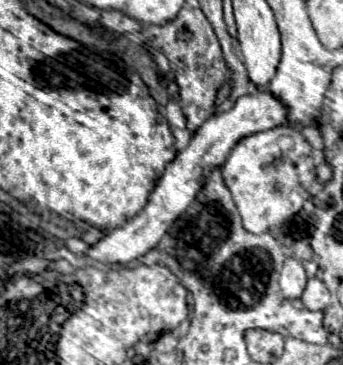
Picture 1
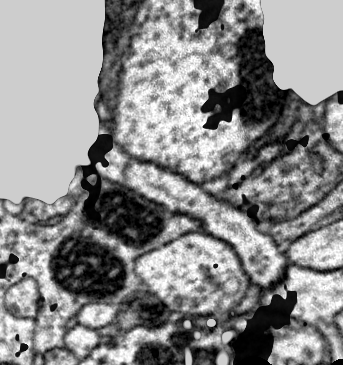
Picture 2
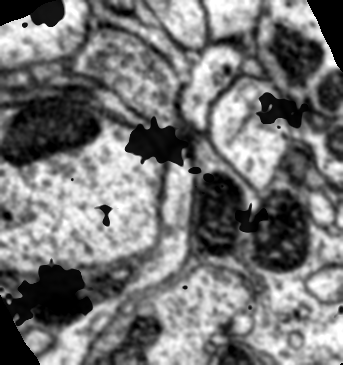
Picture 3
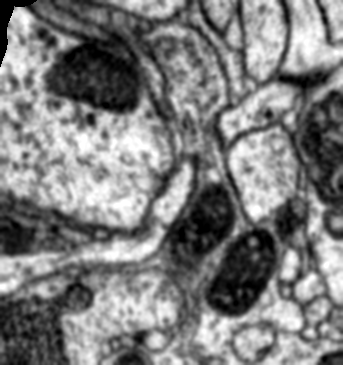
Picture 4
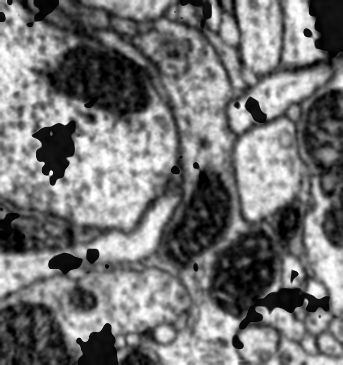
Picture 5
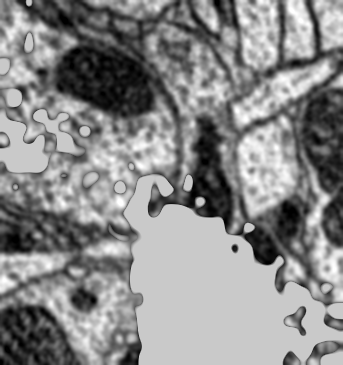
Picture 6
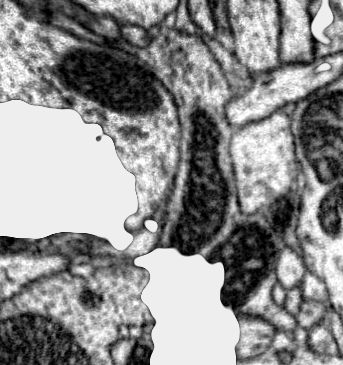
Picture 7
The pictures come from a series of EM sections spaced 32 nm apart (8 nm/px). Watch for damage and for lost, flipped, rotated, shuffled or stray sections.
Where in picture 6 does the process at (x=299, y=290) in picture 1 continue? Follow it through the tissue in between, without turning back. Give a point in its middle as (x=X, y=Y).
(x=294, y=274)

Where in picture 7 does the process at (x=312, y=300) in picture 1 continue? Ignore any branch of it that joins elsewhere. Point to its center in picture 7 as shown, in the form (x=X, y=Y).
(x=314, y=289)

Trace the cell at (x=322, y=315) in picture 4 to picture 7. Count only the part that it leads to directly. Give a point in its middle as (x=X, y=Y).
(x=312, y=313)

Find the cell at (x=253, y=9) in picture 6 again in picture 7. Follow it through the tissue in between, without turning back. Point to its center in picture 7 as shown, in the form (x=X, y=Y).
(x=253, y=9)

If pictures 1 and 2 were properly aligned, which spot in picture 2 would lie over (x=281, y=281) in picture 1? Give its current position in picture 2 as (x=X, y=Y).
(x=89, y=304)

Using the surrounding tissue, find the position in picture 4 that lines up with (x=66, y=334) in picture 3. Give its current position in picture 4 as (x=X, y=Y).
(x=7, y=262)

